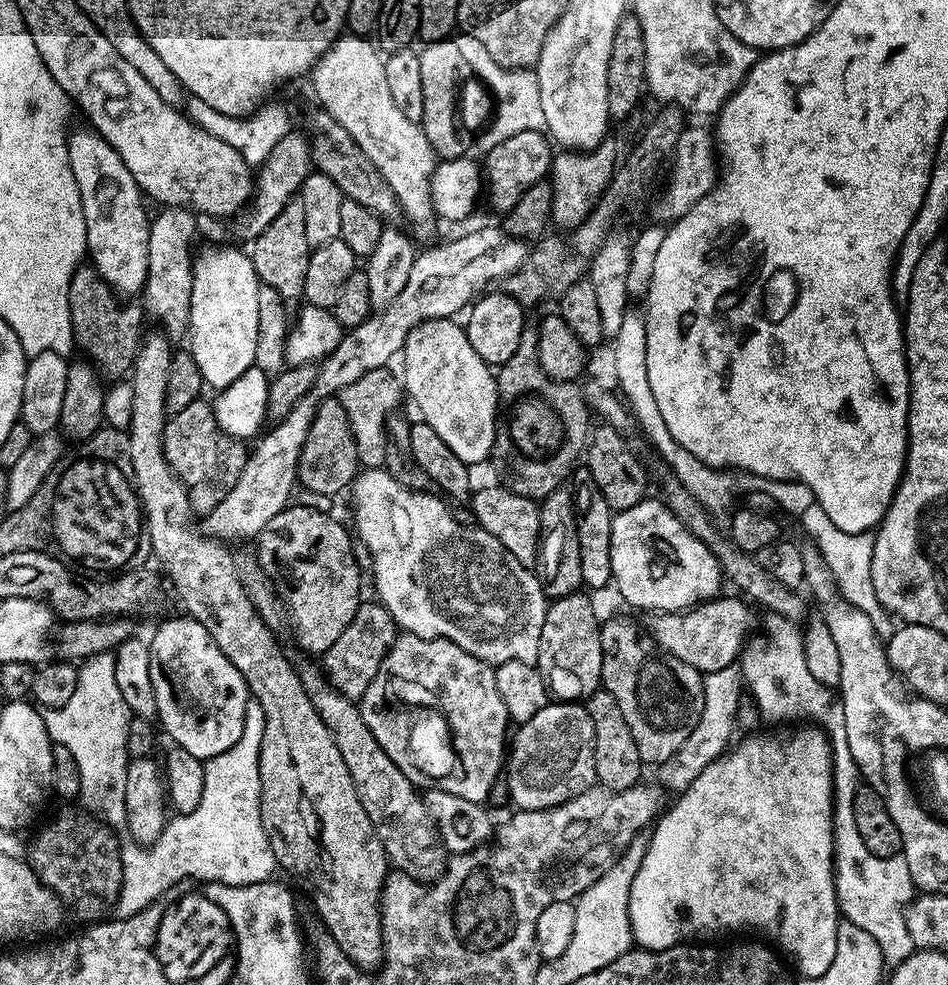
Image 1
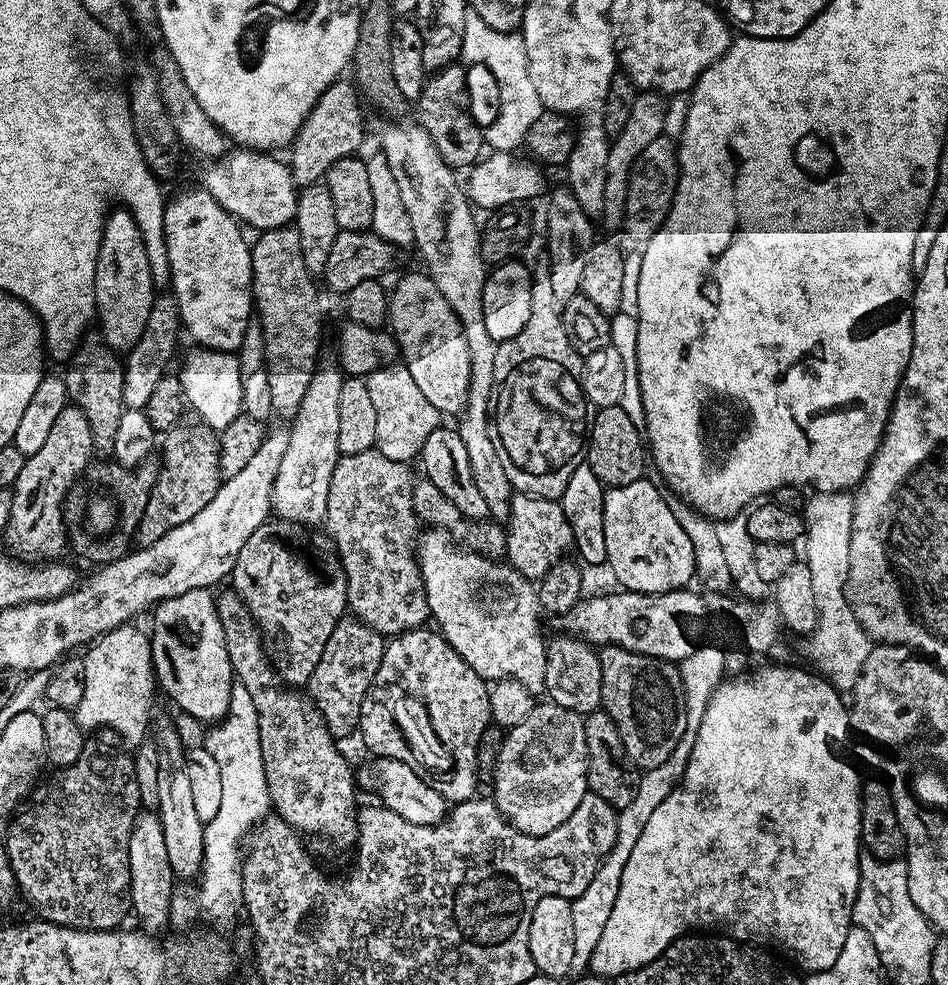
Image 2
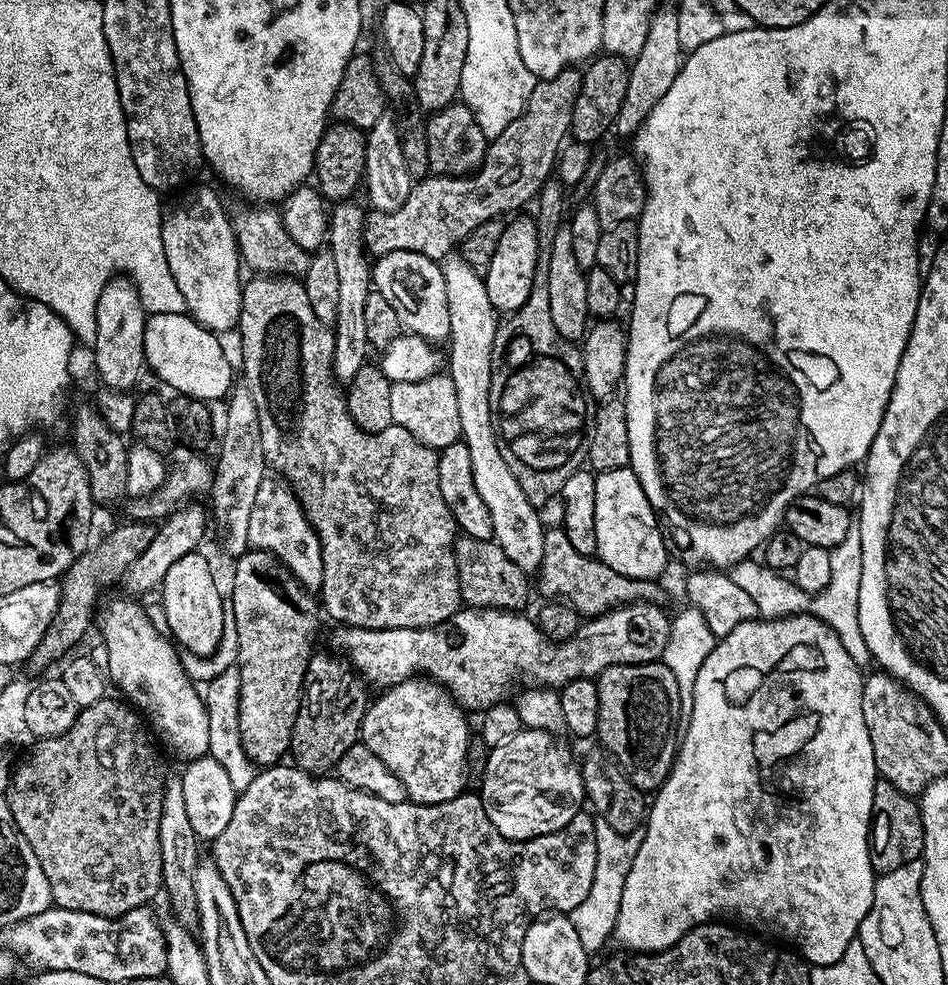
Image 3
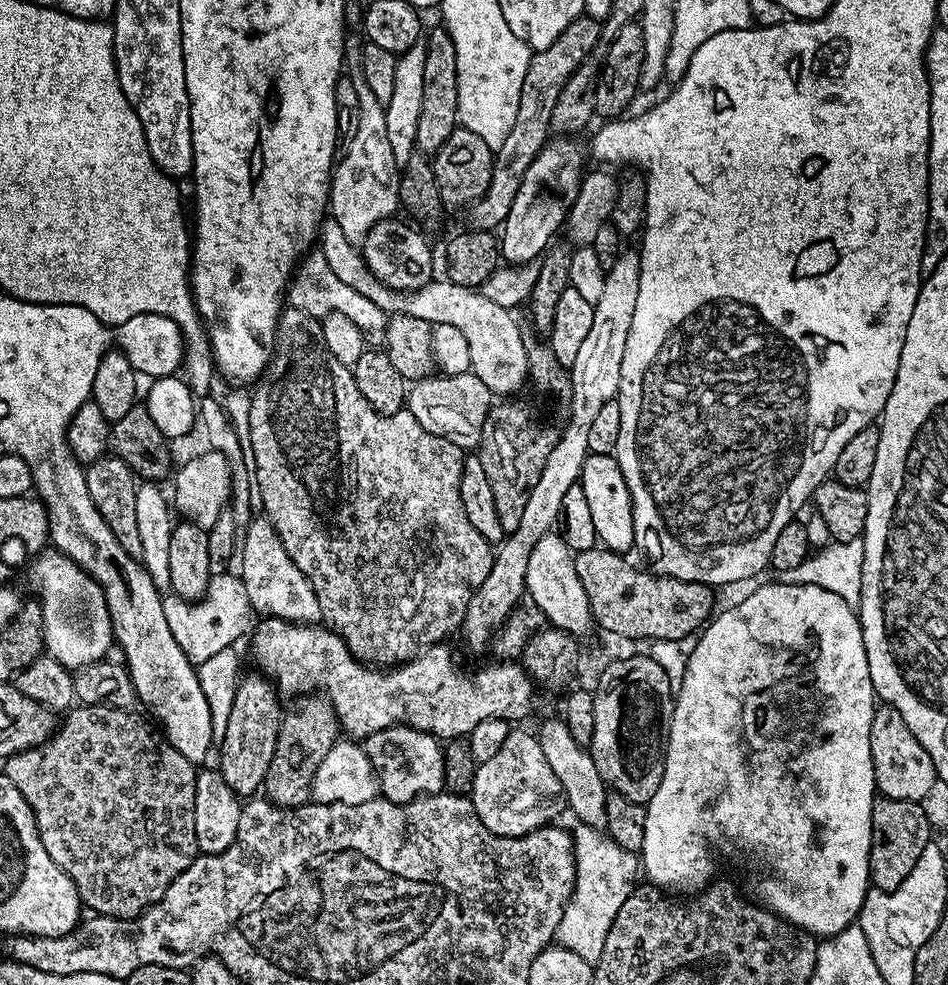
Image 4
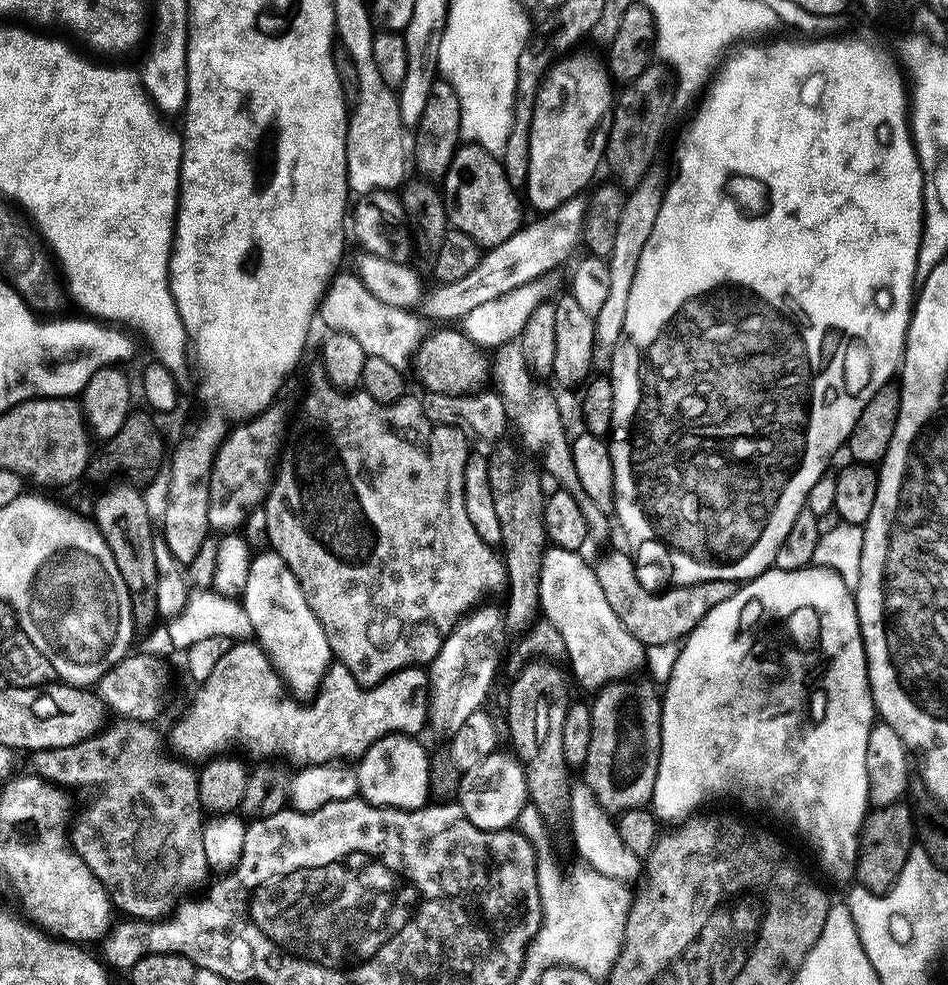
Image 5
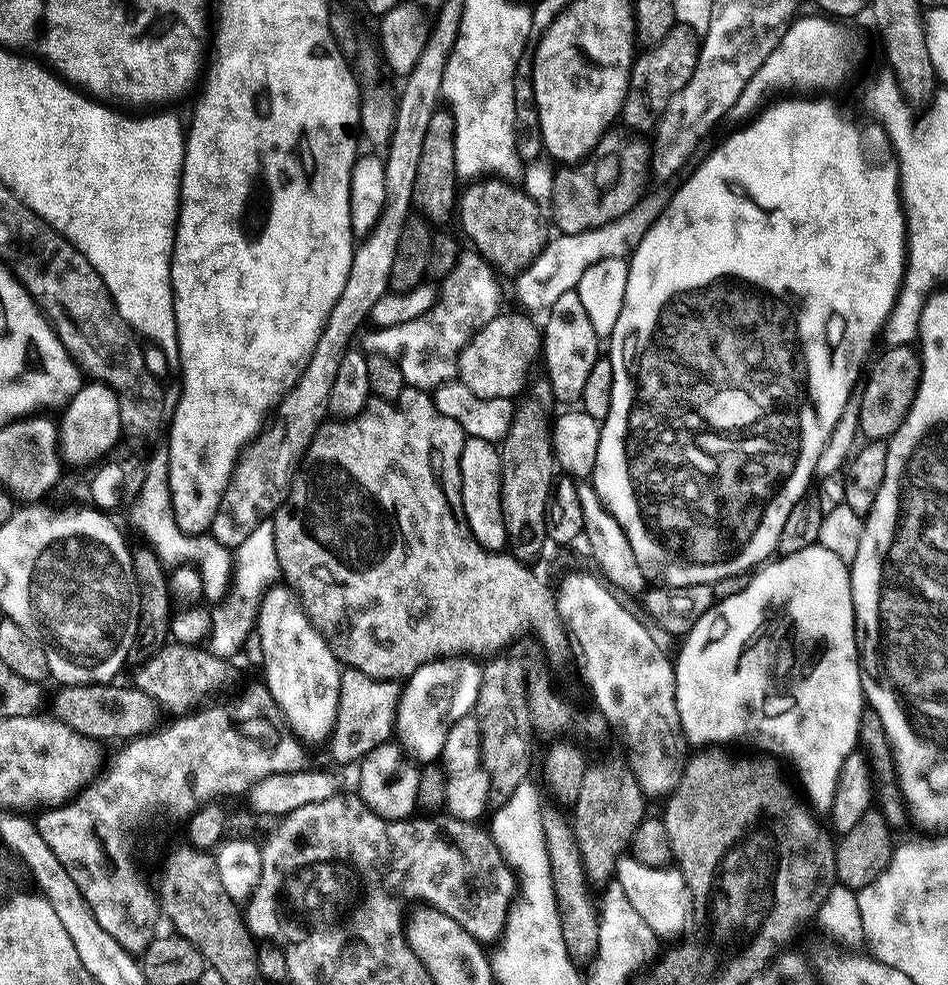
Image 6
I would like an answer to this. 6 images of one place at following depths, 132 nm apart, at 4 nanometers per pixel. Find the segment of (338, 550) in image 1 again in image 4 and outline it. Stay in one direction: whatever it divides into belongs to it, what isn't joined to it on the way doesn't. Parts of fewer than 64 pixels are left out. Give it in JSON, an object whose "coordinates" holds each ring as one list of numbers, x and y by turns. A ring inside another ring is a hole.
{"coordinates":[[255,675,246,678,244,676,237,683,234,702,230,706,229,722,226,724,226,734,218,743,218,769,237,798,255,797,263,789,266,770,270,770,270,758,278,742,282,719,282,700,277,689,263,675]]}

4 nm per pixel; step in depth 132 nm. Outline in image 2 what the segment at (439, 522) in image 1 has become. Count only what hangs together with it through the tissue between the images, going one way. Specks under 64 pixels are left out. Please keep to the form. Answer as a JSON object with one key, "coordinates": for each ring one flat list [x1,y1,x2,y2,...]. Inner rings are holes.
{"coordinates":[[428,530,418,544,420,582,428,597,428,611,436,619,435,627,454,651,485,681,517,680,534,694,545,691,546,658,545,637,540,637,541,609,537,605,537,589,518,570,507,563,480,556,477,552,454,546,447,532]]}

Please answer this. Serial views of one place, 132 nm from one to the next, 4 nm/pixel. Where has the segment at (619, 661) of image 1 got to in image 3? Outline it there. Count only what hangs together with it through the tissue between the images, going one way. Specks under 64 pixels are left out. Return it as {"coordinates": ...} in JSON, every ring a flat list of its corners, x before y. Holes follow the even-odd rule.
{"coordinates":[[664,663,615,664,600,673,596,736,640,792,652,794,664,784,678,751,681,724,678,682]]}

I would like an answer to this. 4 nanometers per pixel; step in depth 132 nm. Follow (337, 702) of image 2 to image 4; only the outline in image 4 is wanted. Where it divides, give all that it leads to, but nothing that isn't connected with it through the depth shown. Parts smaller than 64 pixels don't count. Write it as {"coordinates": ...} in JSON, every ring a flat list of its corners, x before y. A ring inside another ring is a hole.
{"coordinates":[[301,694,295,697,292,709,283,713,278,730,278,742,274,746,274,754,270,758,270,770,266,770,264,779,263,795,271,800,277,808,294,809,299,808,301,804,309,803,311,794,311,783,315,778,318,766,330,753,332,747,338,741,342,729,339,720,336,718,336,711,327,697,322,694]]}

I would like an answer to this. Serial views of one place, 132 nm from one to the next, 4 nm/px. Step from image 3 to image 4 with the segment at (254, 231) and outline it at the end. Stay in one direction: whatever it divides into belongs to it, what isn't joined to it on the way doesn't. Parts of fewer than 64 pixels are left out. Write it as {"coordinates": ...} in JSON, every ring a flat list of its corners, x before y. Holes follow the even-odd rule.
{"coordinates":[[318,250,311,251,299,263,286,290,286,300,289,307,300,309,319,320,323,320,334,311,346,314,347,318,363,332,364,339,369,345,378,346,383,343,389,315,364,295,358,294,353,287,347,286,346,282,330,269,325,256]]}

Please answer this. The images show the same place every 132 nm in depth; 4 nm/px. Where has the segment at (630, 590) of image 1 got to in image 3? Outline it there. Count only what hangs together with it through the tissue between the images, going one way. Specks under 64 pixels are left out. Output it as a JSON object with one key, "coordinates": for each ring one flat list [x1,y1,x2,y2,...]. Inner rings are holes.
{"coordinates":[[631,467,596,472,594,486,594,534,596,556,610,570,639,580,656,580,668,564,668,552,664,549,666,536,660,533,662,521,650,506,642,490,642,482]]}

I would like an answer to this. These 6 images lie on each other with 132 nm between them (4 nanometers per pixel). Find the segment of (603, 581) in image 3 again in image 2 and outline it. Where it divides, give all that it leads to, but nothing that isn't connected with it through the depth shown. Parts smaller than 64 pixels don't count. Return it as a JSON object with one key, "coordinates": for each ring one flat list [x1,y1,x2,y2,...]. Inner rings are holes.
{"coordinates":[[513,495,510,505,510,523,506,528,508,534,507,563,527,580,539,582,549,568,563,561,573,551,570,522,556,500,526,495]]}

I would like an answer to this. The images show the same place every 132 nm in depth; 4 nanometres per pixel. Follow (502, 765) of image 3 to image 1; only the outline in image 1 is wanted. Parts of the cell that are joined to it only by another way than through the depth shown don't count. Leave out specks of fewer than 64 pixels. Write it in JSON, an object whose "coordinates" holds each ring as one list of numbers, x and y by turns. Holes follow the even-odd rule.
{"coordinates":[[549,702,542,710,538,710,538,714,534,714,534,718,530,718,530,722,519,725,519,727,515,729,515,732,511,737,510,751,506,756,506,780,508,776,508,792,512,795,512,800,516,803,515,807,517,809,525,812,533,812,534,810,542,810,543,808,553,808,559,804,565,804,570,798,582,794,596,784,596,771,594,770,594,722,590,722,590,714,583,703]]}

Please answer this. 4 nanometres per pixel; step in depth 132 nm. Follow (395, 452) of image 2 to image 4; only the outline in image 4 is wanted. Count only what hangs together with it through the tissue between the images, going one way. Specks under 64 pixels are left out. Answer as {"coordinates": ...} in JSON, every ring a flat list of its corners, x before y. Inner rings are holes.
{"coordinates":[[471,370,456,375,436,374,417,380,407,389,406,410,430,434,438,434,454,446,476,450,482,438,482,426,487,412,494,405,492,392]]}

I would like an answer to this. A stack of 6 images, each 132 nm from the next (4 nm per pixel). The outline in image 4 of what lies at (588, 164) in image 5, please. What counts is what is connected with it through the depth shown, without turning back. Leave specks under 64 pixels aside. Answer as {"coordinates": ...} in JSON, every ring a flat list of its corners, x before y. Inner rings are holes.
{"coordinates":[[576,138,549,139,534,162,530,162,530,170,526,170,526,178,522,178,522,186,518,186,514,206,510,206,510,214,506,214,498,236,500,255,509,260,509,265,533,263,552,244,555,232,565,227,568,211,580,193,580,181,586,175,586,152,580,149,578,141]]}

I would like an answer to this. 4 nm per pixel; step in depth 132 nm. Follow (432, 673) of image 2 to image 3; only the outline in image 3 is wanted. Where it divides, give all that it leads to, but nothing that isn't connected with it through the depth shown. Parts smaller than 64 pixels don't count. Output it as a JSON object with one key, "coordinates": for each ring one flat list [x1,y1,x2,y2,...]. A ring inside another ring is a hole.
{"coordinates":[[427,678,393,684,364,711,360,728,380,732,384,744,373,750,400,780,414,804,450,802,465,791,464,767,468,764,468,720,449,693]]}

